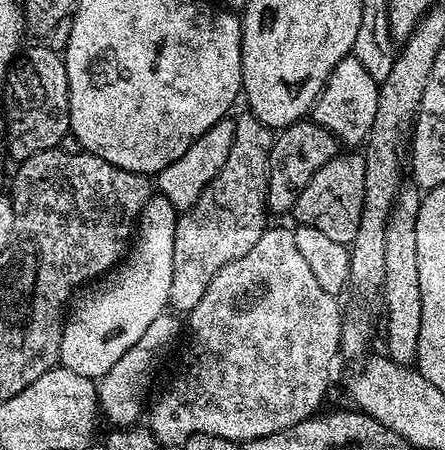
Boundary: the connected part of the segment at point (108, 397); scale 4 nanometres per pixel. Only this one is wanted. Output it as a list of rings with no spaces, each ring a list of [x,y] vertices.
[[[164,314],[149,322],[149,330],[137,338],[137,342],[107,371],[107,375],[98,381],[98,407],[102,415],[107,415],[111,426],[135,426],[140,423],[139,415],[144,415],[148,403],[147,391],[151,388],[151,375],[163,364],[163,359],[175,348],[179,340],[179,320],[175,314]]]

